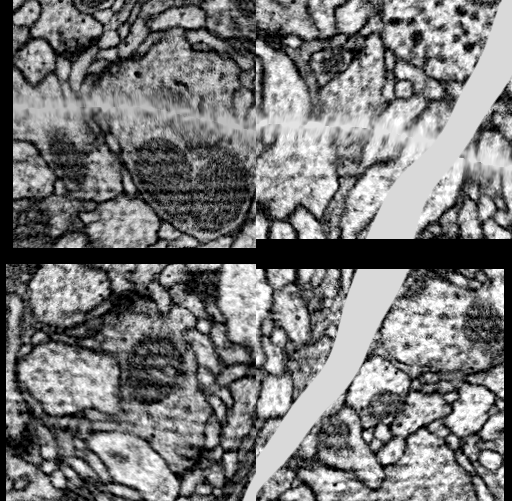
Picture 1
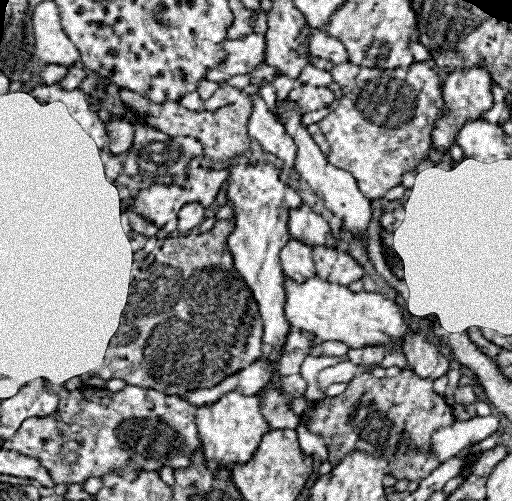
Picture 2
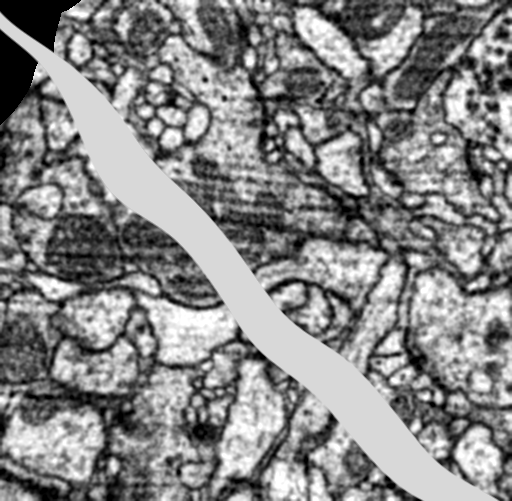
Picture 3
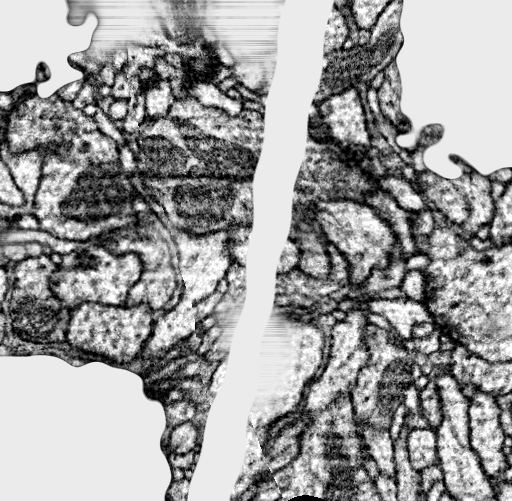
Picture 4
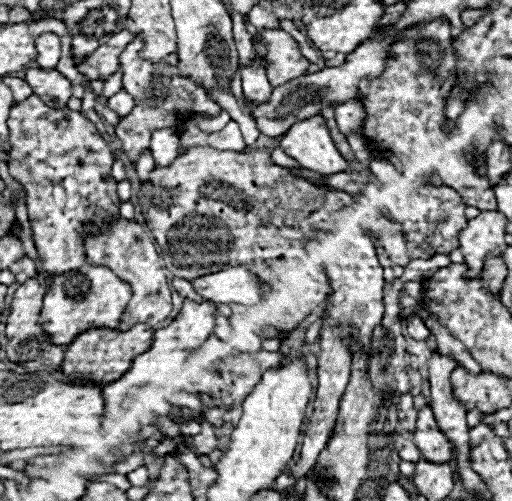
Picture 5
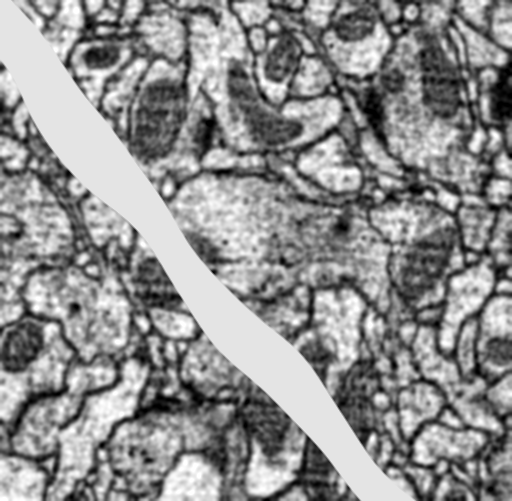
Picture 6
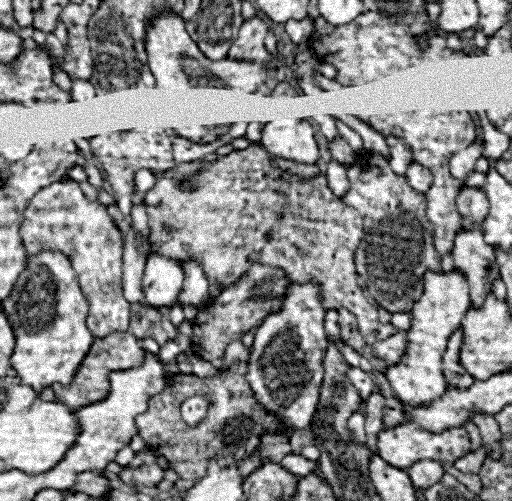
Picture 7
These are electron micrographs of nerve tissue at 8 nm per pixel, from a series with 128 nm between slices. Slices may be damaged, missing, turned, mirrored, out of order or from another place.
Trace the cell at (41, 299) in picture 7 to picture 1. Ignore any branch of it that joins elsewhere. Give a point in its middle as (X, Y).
(123, 226)

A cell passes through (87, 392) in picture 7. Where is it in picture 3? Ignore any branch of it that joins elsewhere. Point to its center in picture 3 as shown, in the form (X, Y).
(111, 372)

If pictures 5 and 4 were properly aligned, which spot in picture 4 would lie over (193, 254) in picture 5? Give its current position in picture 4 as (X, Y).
(194, 213)

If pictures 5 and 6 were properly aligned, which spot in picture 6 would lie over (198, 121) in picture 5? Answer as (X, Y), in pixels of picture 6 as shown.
(208, 132)

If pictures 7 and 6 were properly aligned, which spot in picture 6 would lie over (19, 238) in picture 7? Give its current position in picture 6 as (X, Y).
(10, 304)

